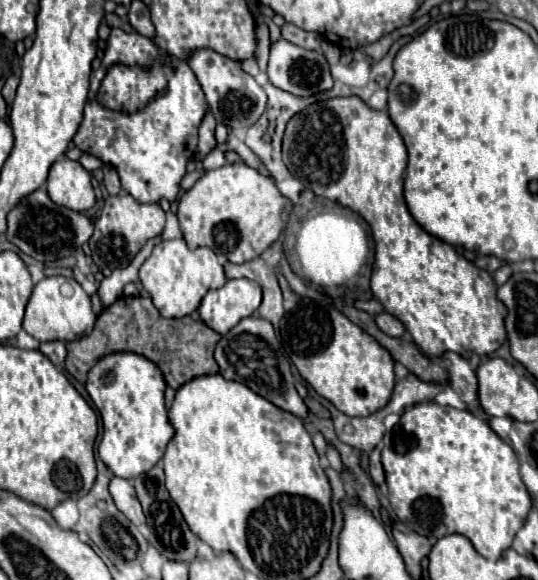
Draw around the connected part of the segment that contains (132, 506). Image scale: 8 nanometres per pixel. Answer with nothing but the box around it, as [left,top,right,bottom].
[108,473,146,525]

